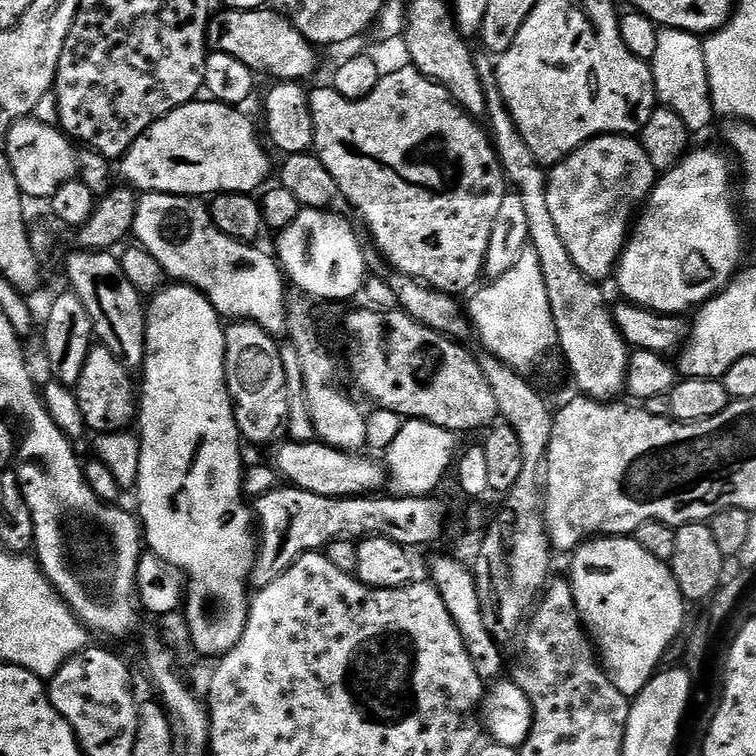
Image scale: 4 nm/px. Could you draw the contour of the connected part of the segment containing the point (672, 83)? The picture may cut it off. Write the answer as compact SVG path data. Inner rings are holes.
M676 28L660 29L654 58L651 60L652 77L655 80L657 101L674 110L685 122L689 133L706 129L715 112L709 96L709 75L706 74L703 41L692 32Z

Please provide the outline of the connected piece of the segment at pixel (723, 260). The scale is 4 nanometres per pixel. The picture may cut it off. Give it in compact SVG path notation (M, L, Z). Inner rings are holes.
M712 148L689 151L669 172L663 173L657 179L656 185L652 187L652 195L643 205L631 229L614 273L614 281L616 280L621 294L624 295L621 297L627 303L637 304L639 308L665 312L671 316L691 313L706 301L715 298L733 276L741 271L740 259L744 256L743 227L745 225L734 199L732 168L728 165L727 158Z

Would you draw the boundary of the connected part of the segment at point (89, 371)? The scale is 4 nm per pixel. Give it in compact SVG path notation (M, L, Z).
M103 346L93 347L92 352L86 358L86 366L82 366L82 378L77 382L74 393L77 398L78 406L81 407L82 418L85 420L85 426L88 430L91 430L93 433L99 434L101 432L122 432L129 427L128 423L135 421L138 416L138 388L132 385L132 380L130 377L129 369L126 369L122 366L122 362L118 362L118 358L114 358L114 354L110 354L110 350Z

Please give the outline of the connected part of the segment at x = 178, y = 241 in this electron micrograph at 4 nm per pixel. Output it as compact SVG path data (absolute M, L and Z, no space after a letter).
M145 192L136 201L132 230L135 243L156 259L169 281L197 288L225 321L249 320L251 324L262 326L262 330L272 336L280 338L285 335L290 294L286 287L286 277L275 255L271 251L263 252L256 248L260 246L255 243L243 244L241 240L222 234L222 230L214 226L209 205L203 199L165 192Z

